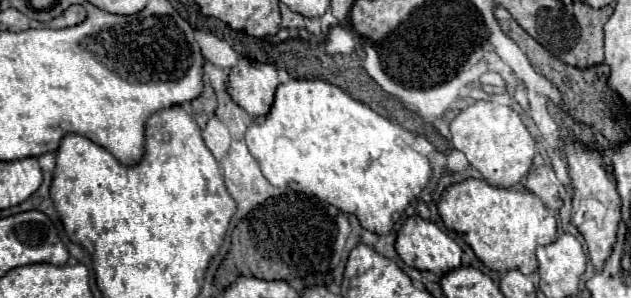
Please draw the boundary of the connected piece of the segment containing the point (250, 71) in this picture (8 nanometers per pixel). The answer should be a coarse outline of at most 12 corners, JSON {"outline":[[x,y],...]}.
{"outline":[[238,56],[226,90],[264,118],[280,80],[274,66]]}

